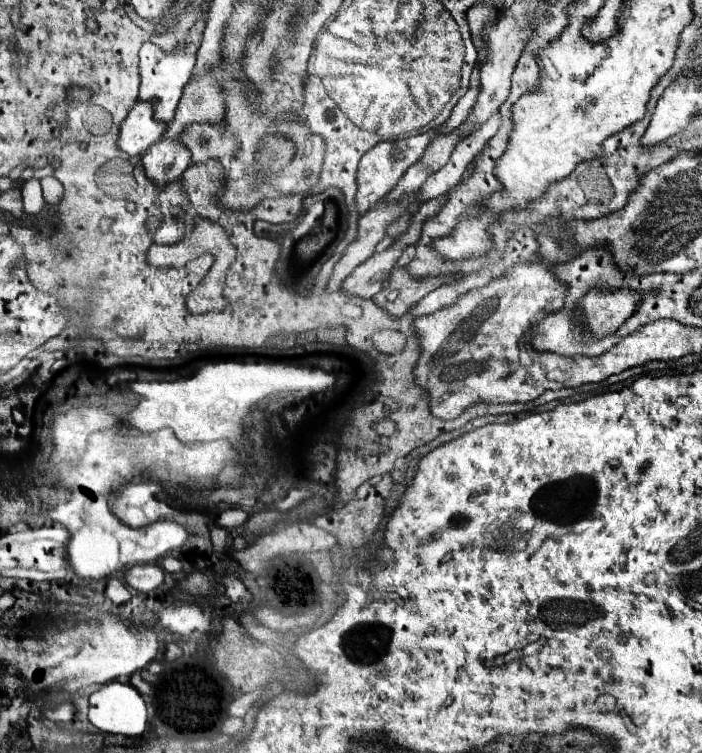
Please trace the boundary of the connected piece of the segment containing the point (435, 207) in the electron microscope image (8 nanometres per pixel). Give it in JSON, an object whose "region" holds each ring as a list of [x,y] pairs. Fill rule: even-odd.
{"region":[[[445,197],[431,199],[431,201],[423,203],[421,209],[413,215],[409,231],[405,235],[397,237],[397,241],[387,251],[375,253],[365,263],[355,267],[355,271],[343,281],[339,291],[343,295],[355,295],[355,297],[363,297],[363,299],[371,299],[375,293],[379,293],[381,291],[381,283],[389,277],[389,273],[391,273],[393,265],[397,263],[397,259],[401,257],[403,249],[407,245],[415,245],[419,241],[421,223],[427,217],[433,217],[439,211],[439,205],[443,205],[443,203],[445,203]]]}

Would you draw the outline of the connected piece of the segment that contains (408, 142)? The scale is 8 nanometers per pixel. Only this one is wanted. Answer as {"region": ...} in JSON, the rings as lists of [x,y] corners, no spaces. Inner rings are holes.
{"region":[[[435,131],[415,135],[415,137],[395,139],[395,141],[381,141],[361,157],[359,167],[357,167],[357,195],[355,195],[355,205],[357,205],[359,215],[369,211],[385,193],[389,193],[397,185],[397,181],[403,177],[403,173],[413,163],[417,163],[417,159],[421,159],[421,155],[433,135],[435,135]]]}

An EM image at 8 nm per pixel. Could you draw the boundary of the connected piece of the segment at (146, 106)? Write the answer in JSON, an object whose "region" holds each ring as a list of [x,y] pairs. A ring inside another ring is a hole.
{"region":[[[137,103],[119,127],[117,147],[125,151],[129,157],[137,157],[145,153],[153,143],[157,143],[165,129],[165,123],[153,119],[151,103]]]}

